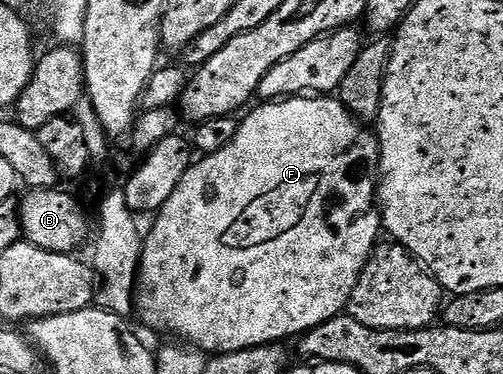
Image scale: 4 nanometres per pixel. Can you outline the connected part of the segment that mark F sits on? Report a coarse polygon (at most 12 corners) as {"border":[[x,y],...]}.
{"border":[[265,100],[144,235],[135,310],[213,356],[348,307],[381,144]]}

